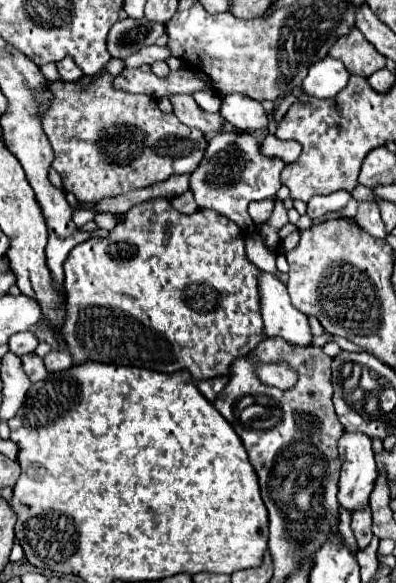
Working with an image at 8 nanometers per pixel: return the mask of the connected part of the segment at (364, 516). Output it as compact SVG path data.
M365 506L363 510L351 512L351 530L355 534L359 548L365 548L371 542L373 534L371 534L371 510L369 510L369 506Z

